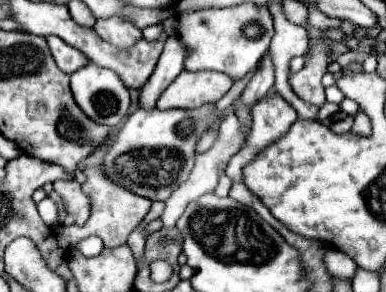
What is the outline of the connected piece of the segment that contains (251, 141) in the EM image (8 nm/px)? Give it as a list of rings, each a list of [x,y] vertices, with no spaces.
[[[271,94],[255,106],[251,106],[251,116],[253,128],[247,136],[247,144],[229,160],[225,170],[225,174],[233,182],[241,182],[241,168],[247,162],[251,162],[259,150],[283,136],[289,130],[289,126],[297,120],[295,110],[279,94]]]

